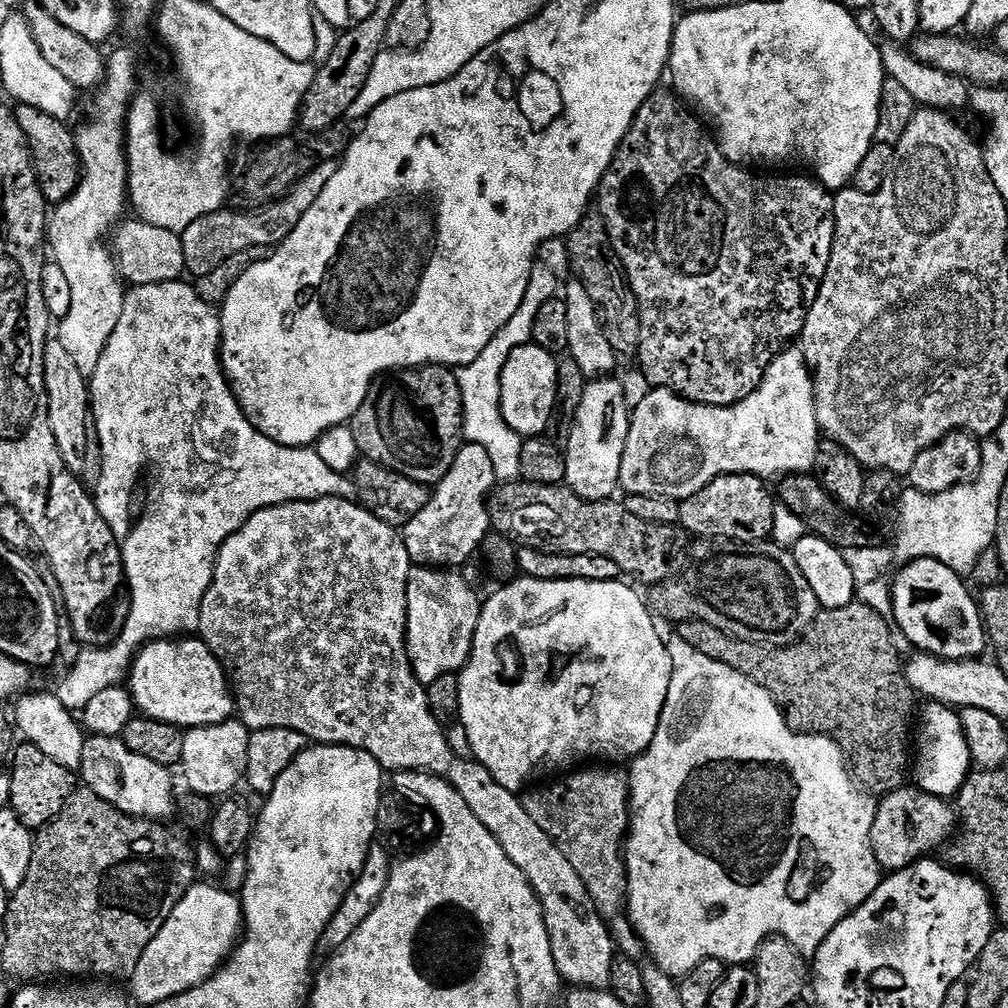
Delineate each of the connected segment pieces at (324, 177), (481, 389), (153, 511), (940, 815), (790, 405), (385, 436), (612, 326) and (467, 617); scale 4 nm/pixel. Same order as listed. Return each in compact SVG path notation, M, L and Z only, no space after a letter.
M337 161L322 162L306 178L302 178L287 192L281 200L275 200L272 204L263 205L260 212L228 212L221 210L198 218L198 222L190 225L181 235L182 249L185 255L185 266L187 275L192 278L199 278L210 274L210 270L215 270L226 262L226 258L234 258L234 254L242 254L242 250L251 248L271 249L273 246L281 244L288 235L302 222L302 214L318 202L318 194L326 190L330 183L330 178L334 178Z
M533 267L530 274L530 282L526 286L526 294L522 298L522 306L518 306L518 314L494 334L490 346L474 358L474 362L464 365L456 372L456 381L462 390L462 406L464 407L464 438L467 443L477 444L490 454L490 462L494 462L494 474L497 481L516 482L520 480L520 467L522 466L522 446L524 440L506 422L502 414L500 399L502 398L502 370L514 354L522 345L529 343L534 330L534 318L546 302L557 299L556 276L548 268Z
M179 279L176 281L158 282L156 285L138 285L133 287L125 295L125 305L122 306L122 318L118 320L118 326L114 327L114 332L110 334L106 350L102 350L102 358L98 358L98 370L94 370L94 374L89 377L90 414L97 420L98 430L108 432L108 422L122 422L122 420L128 418L128 422L132 422L134 428L138 428L142 432L148 448L155 450L155 456L159 458L163 467L168 468L168 465L174 463L174 472L160 469L157 481L153 481L142 515L135 521L129 536L122 541L124 578L132 598L132 609L126 618L124 629L120 631L120 637L113 644L109 644L106 649L106 655L108 655L108 676L104 676L105 653L103 651L88 650L85 651L85 656L77 658L76 665L73 666L72 673L68 676L68 696L66 695L66 703L69 709L76 714L83 713L84 708L90 702L90 698L95 698L97 694L102 694L102 690L115 688L125 683L132 666L132 661L136 658L136 653L145 644L154 640L176 638L181 634L192 634L199 629L202 598L206 598L206 590L210 590L210 582L214 578L214 570L216 569L216 556L220 552L221 546L254 513L263 508L273 508L279 504L289 504L299 500L321 500L323 496L340 496L344 500L356 500L355 484L352 483L345 473L330 470L330 466L326 466L326 462L322 462L322 458L316 452L315 447L291 448L290 446L282 446L278 442L266 438L266 434L259 432L245 416L242 414L238 415L236 395L230 390L228 377L224 374L224 365L220 362L220 313L213 305L202 302L202 298L198 298L195 287L191 283L184 283L183 279Z
M915 786L887 793L876 806L872 827L874 858L885 873L901 872L917 860L935 853L932 852L935 848L943 849L953 839L952 827L957 824L958 813L943 796L931 796Z
M792 346L781 352L777 356L776 361L766 370L764 380L758 386L758 390L754 390L754 394L750 394L742 402L731 404L728 408L715 408L709 404L695 404L692 401L685 400L683 396L670 391L668 388L655 388L648 392L637 406L635 404L629 417L626 450L622 454L622 471L620 472L619 486L619 491L621 493L624 492L623 495L625 497L649 496L650 498L681 501L704 489L716 476L742 474L743 476L759 476L761 478L769 478L768 476L783 478L797 474L808 474L816 467L816 453L820 451L822 443L820 423L816 413L816 391L812 385L812 372L809 370L807 362L804 361L803 351L799 347Z
M397 370L377 376L368 391L374 394L374 412L378 436L386 444L386 458L394 458L402 464L402 474L406 468L406 478L414 478L414 482L435 486L454 466L454 458L458 458L458 434L452 438L444 438L440 432L440 424L436 424L432 410L420 404L418 394L408 386L408 376L403 370Z
M590 210L578 222L578 226L566 237L568 243L568 260L572 263L575 279L586 286L586 294L594 301L594 310L598 322L602 326L602 334L606 334L606 342L610 342L610 350L614 350L617 361L635 361L640 355L640 303L632 293L628 284L628 276L624 273L624 263L616 259L616 252L610 242L610 234L606 230L604 220L599 211Z
M413 566L408 579L408 661L422 685L433 684L442 674L459 673L470 658L474 642L474 630L478 630L478 618L482 596L464 580L456 570L421 568Z

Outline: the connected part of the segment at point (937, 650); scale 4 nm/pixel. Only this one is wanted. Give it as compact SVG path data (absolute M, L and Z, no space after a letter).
M909 560L904 568L896 576L896 581L891 581L891 593L893 602L893 614L895 627L904 631L904 636L913 644L913 649L930 653L942 660L969 660L977 659L988 648L987 629L984 626L984 618L980 614L980 606L975 595L968 593L964 585L965 577L959 572L950 570L937 560Z

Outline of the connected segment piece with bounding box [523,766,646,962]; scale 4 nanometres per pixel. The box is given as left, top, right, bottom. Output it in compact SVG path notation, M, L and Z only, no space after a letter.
M588 766L583 770L573 771L568 774L573 776L565 775L560 778L565 780L560 780L557 784L545 783L543 786L533 787L523 797L523 802L526 814L530 814L530 818L534 818L538 826L542 826L542 830L546 830L558 850L566 854L566 862L570 862L570 866L578 870L578 878L582 878L594 906L606 921L619 955L629 956L630 959L640 962L646 956L644 941L640 939L632 921L626 915L626 841L630 827L632 786L629 773L619 772L616 768L619 767Z

